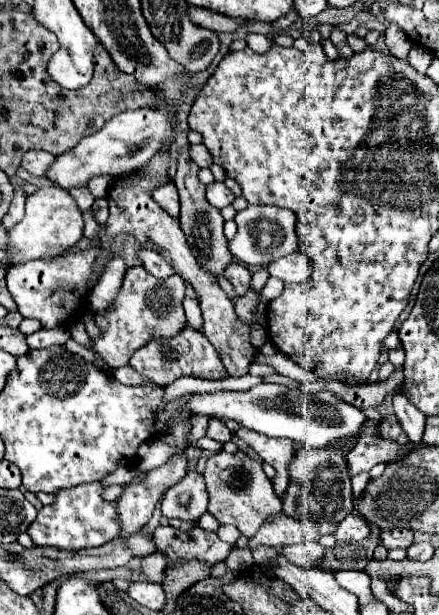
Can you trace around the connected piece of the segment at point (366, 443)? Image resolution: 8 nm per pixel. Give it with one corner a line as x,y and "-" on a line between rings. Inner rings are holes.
367,421
365,423
365,427
361,429
361,433
359,433
359,441
357,441
357,445
345,455
345,463
347,463
347,469
349,469
349,475
353,477
353,475
357,475
357,473
367,473
367,471
371,471
371,467
373,465
377,465
377,463
387,463
387,461
397,461
397,459
401,459
405,453
409,453
411,449
415,449
415,447
421,447
423,443
419,443
419,445
413,445
413,443
407,443
407,445
399,445
399,443
391,443
391,441
385,441
385,439
381,439
379,435
369,435
371,431
373,431
373,423
375,421

